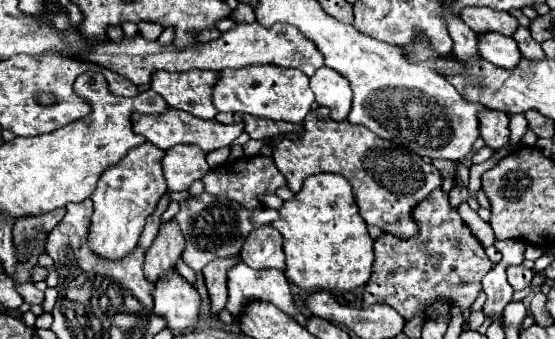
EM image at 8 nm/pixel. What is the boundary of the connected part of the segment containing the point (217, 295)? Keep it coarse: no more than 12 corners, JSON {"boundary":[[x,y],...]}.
{"boundary":[[240,257],[214,259],[204,267],[212,317],[224,309],[226,273]]}

